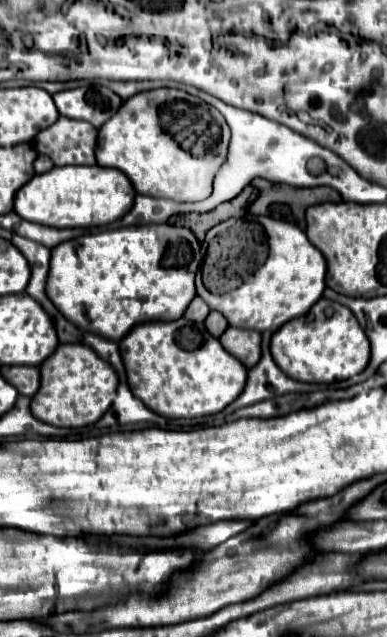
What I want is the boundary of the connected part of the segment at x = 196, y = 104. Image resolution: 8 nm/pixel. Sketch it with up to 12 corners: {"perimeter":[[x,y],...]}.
{"perimeter":[[178,89],[126,99],[98,133],[96,159],[136,193],[210,197],[226,131],[204,155],[170,133],[180,113],[220,115]]}

